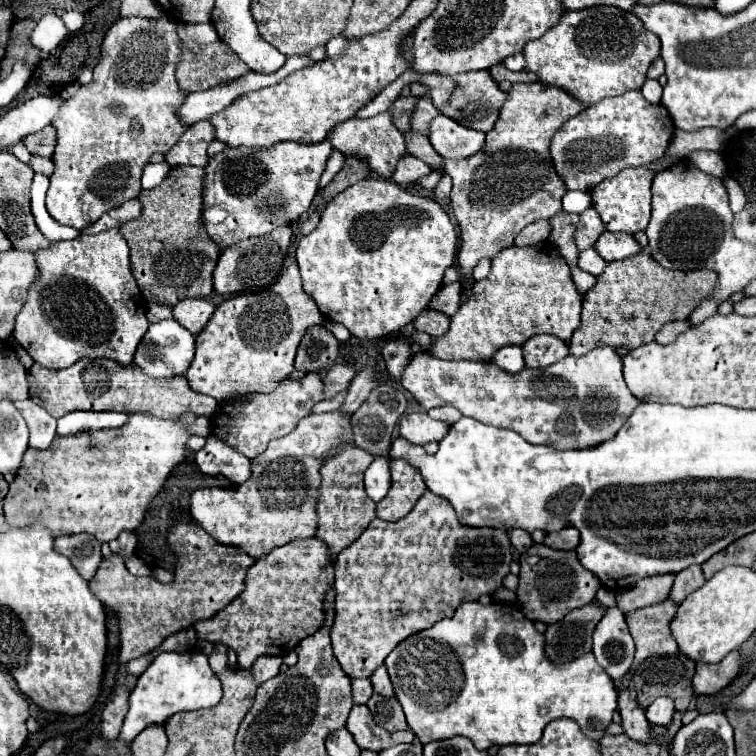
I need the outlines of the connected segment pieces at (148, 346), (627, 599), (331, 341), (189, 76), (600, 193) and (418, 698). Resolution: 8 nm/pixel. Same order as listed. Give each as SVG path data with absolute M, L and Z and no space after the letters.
M166 319L166 321L156 321L148 327L146 335L142 337L138 351L134 355L134 363L148 375L152 377L174 377L174 375L184 375L186 369L190 367L194 359L194 335L184 329L178 321Z
M656 575L642 579L640 585L632 585L616 595L616 605L622 613L630 613L652 603L660 603L672 589L674 575Z
M314 325L300 341L294 367L304 373L318 373L320 369L330 367L336 357L338 339L324 325Z
M182 41L182 53L176 67L176 81L182 93L194 93L194 91L208 91L212 87L236 81L244 73L248 73L248 65L240 61L234 51L224 41L214 41L210 45L200 45L196 41Z
M648 165L640 167L628 167L620 171L616 177L602 181L592 189L592 207L598 211L602 223L608 231L622 231L628 235L634 235L638 231L646 231L646 225L650 221L650 185L656 171Z
M464 603L456 609L452 619L442 619L430 629L424 629L396 645L384 665L388 667L406 721L412 725L410 729L420 743L464 735L472 739L478 749L510 743L530 745L542 737L544 727L552 719L560 717L574 719L592 739L602 739L606 727L612 723L612 713L616 711L618 693L608 673L604 673L596 663L594 655L588 653L568 665L552 665L544 657L542 635L536 631L534 623L524 617L520 607L510 603Z

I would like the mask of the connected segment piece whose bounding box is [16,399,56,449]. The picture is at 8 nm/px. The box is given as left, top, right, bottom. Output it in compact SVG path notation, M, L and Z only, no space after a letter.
M30 399L16 401L16 403L18 403L16 405L18 411L22 413L22 417L30 427L30 447L48 449L48 445L56 435L56 419L44 407L32 403Z

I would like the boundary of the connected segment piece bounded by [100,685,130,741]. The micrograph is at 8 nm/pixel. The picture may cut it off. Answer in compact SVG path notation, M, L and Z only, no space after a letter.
M120 685L114 695L110 697L110 703L106 705L104 713L102 713L102 735L106 741L114 741L122 729L122 721L124 715L128 711L128 689L124 689L124 685Z

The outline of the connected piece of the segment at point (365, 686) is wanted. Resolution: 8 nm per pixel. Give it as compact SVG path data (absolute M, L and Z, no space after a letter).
M352 679L352 697L354 703L366 703L372 697L374 689L370 685L370 679Z

